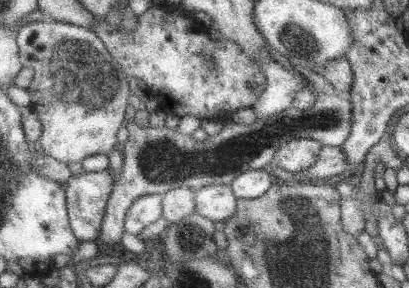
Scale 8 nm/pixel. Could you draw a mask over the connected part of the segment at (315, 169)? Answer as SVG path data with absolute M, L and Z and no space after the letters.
M322 146L320 154L309 169L293 174L300 178L299 183L305 179L315 178L318 181L324 178L334 177L345 172L347 159L344 157L340 146Z

